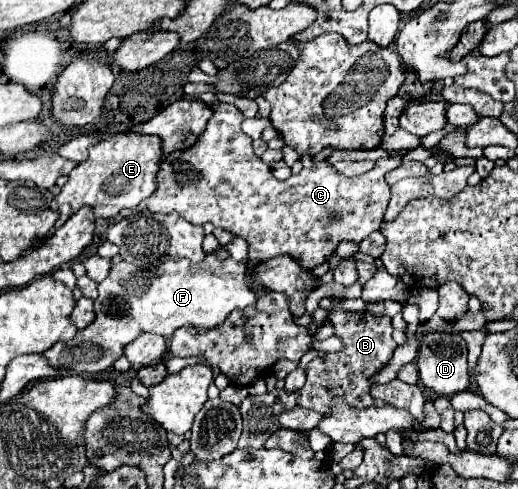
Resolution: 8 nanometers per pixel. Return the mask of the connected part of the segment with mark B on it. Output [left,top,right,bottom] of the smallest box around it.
[298,310,396,414]

